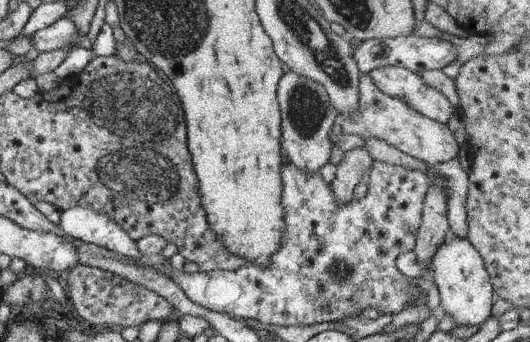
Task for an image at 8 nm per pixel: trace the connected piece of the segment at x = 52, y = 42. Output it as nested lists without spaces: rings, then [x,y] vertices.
[[[66,16],[57,18],[50,26],[36,31],[28,38],[30,38],[32,46],[36,46],[40,53],[60,47],[69,48],[71,43],[85,49],[90,49],[92,46],[86,35],[79,37],[75,24]]]

